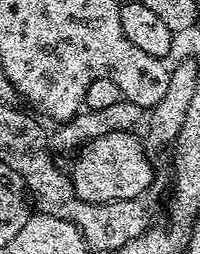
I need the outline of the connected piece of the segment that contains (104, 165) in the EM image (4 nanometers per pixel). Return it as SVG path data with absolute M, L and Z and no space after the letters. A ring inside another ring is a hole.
M131 131L108 132L83 147L74 158L75 164L69 167L69 174L73 189L81 201L108 203L147 195L153 168L145 157L145 149L138 134Z

